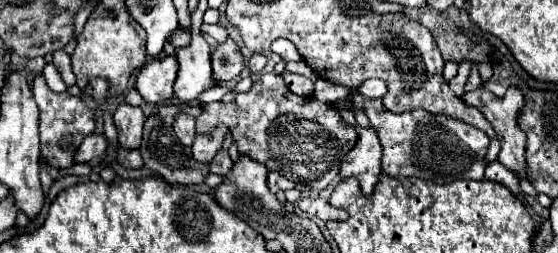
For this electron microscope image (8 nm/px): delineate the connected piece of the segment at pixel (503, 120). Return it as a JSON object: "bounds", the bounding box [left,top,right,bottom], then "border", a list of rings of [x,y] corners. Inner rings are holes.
{"bounds":[463,84,525,174],"border":[[[481,84],[475,92],[467,92],[467,94],[464,94],[463,100],[465,100],[467,104],[479,108],[479,110],[485,114],[485,118],[489,120],[489,124],[493,126],[495,134],[499,136],[499,140],[501,140],[499,162],[503,162],[503,164],[505,164],[509,170],[513,170],[515,174],[525,174],[525,132],[523,132],[523,130],[519,128],[519,124],[517,124],[517,118],[519,118],[521,110],[523,110],[525,100],[523,100],[523,92],[521,92],[519,88],[511,88],[511,90],[511,92],[507,90],[503,98],[499,98],[499,96],[491,94],[491,92]]]}

